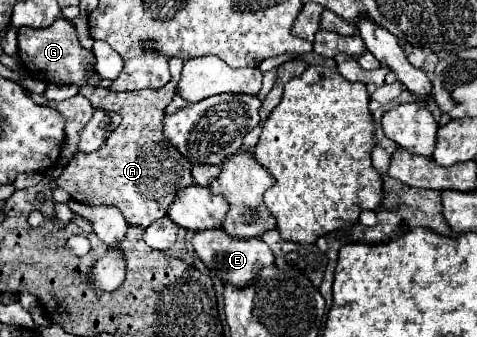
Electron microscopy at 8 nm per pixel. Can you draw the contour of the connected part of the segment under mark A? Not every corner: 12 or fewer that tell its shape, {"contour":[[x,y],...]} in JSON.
{"contour":[[82,85],[92,107],[122,117],[94,153],[56,179],[86,205],[128,223],[162,219],[192,185],[192,165],[164,139],[162,89]]}

